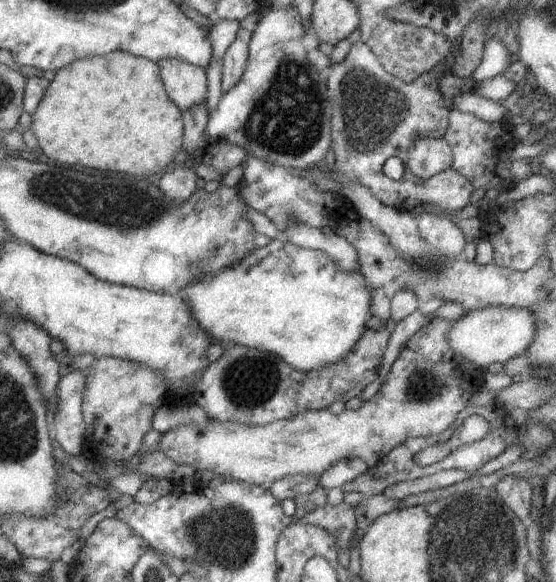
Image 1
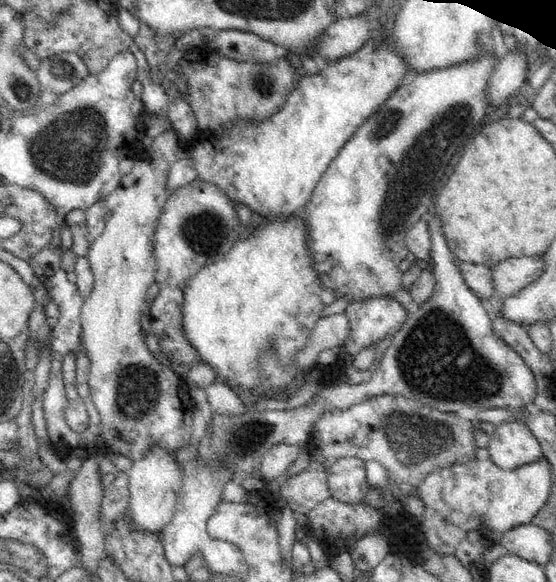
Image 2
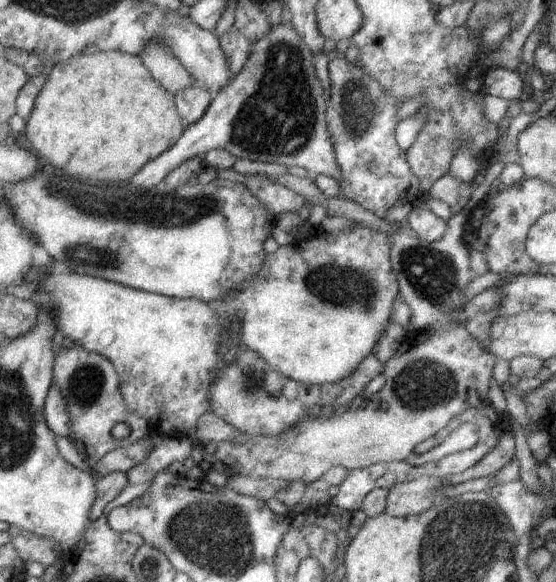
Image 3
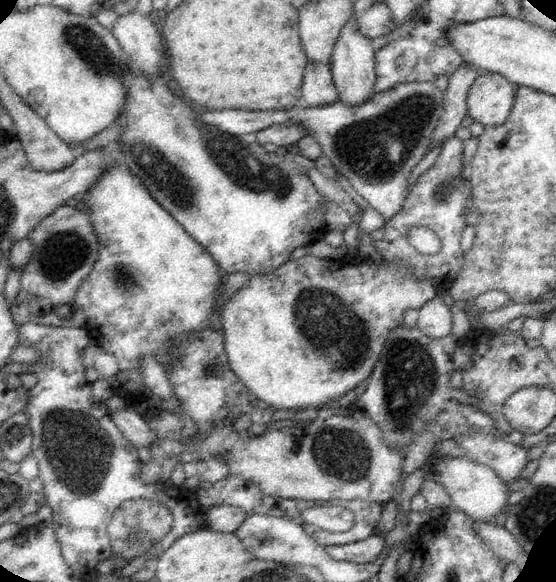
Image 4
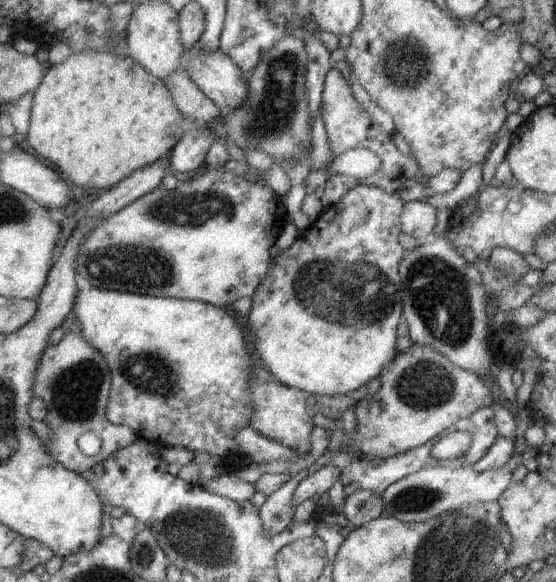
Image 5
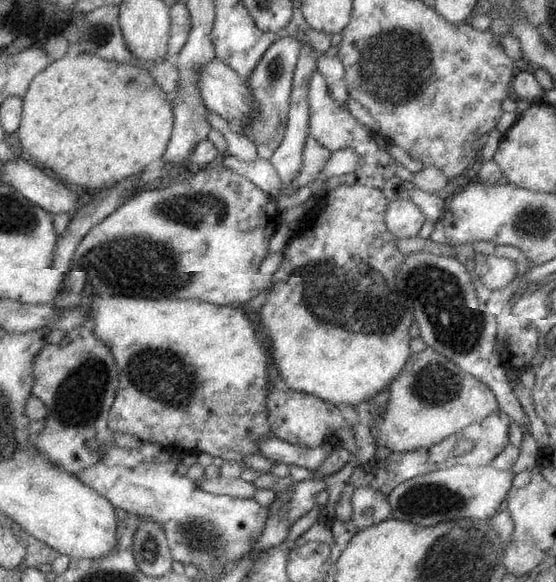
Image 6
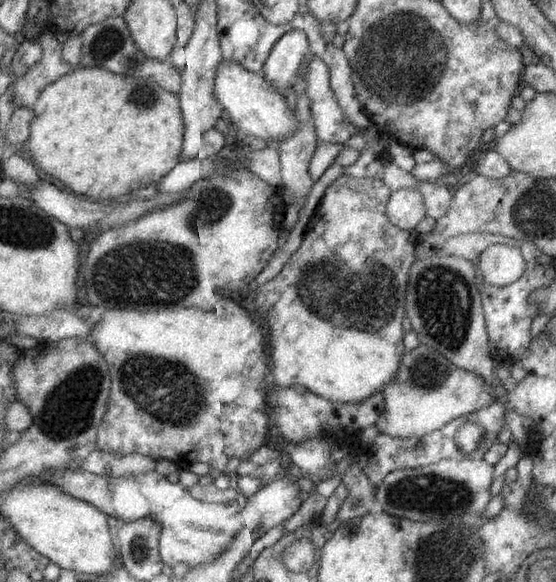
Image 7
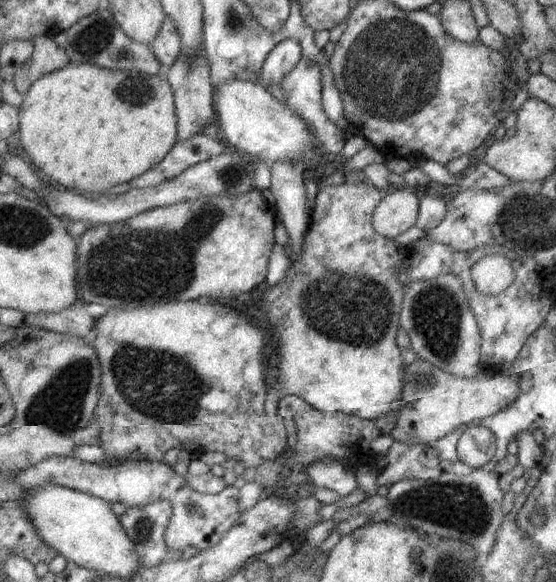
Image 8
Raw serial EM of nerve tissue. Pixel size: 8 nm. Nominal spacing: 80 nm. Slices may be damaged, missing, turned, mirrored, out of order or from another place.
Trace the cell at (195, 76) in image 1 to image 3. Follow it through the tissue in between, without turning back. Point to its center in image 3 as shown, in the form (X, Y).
(164, 67)

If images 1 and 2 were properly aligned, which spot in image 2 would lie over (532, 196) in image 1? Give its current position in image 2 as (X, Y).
(273, 562)

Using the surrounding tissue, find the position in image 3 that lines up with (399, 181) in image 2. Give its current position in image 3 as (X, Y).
(131, 219)

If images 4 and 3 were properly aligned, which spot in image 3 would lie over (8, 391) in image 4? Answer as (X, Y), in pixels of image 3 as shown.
(118, 530)

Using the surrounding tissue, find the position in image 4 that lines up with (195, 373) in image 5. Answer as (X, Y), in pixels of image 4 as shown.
(163, 309)

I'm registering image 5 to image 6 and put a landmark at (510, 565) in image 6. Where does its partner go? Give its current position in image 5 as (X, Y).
(501, 564)

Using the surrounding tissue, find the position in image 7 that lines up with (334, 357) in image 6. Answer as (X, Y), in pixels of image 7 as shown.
(324, 347)

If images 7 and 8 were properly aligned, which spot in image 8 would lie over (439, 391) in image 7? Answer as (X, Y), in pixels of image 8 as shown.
(448, 399)

